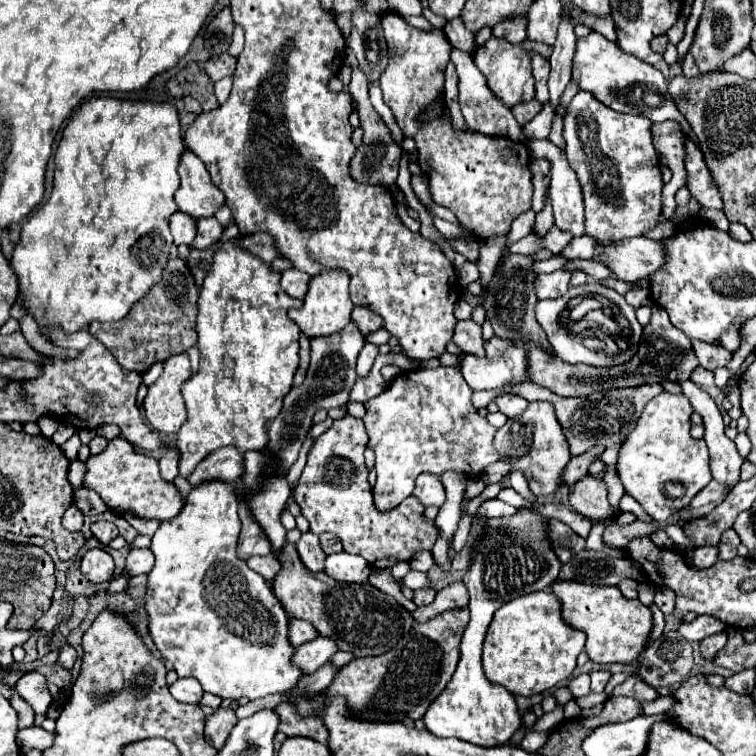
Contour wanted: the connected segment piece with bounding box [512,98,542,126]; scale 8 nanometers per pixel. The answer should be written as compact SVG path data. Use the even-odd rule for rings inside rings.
M534 98L532 102L524 102L524 104L520 102L520 106L514 106L514 108L512 108L512 114L514 114L514 118L518 120L518 124L524 126L524 124L530 122L540 110L542 110L542 104Z

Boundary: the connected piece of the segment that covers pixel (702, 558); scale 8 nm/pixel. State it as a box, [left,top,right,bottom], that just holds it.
[686,546,718,568]

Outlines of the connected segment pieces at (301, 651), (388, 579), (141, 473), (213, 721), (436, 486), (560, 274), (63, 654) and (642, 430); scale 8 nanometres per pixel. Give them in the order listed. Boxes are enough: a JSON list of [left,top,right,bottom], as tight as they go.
[[294,636,338,674],[368,570,406,606],[84,438,184,522],[204,708,238,750],[414,474,446,508],[536,270,570,300],[58,646,76,670],[616,392,712,520]]

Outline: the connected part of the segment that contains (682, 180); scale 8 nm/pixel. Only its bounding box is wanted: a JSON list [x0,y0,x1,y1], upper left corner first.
[652,120,686,220]

